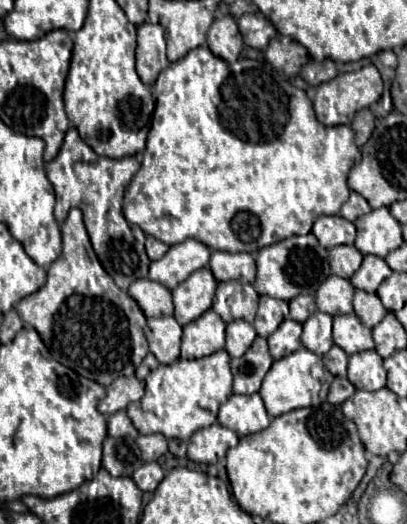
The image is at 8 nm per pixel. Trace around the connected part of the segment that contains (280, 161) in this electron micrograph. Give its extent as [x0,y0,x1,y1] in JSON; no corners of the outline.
[123,45,361,255]

